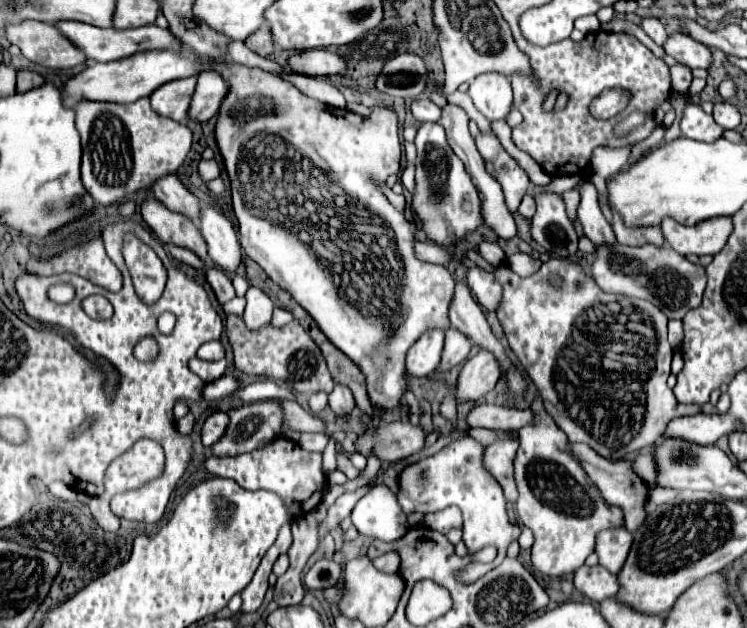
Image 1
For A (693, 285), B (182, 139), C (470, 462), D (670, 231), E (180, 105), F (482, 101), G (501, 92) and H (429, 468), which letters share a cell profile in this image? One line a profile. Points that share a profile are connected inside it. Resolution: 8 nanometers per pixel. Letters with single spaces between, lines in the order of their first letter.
A
B
C H
D
E
F G

